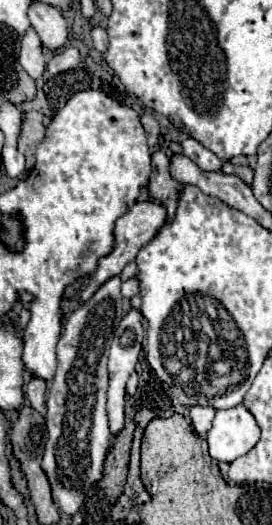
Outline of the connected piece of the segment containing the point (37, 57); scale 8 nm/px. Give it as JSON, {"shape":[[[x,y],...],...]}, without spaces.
{"shape":[[[28,28],[26,34],[22,36],[22,50],[18,56],[22,68],[36,80],[40,78],[40,74],[44,72],[46,60],[44,60],[44,52],[42,52],[42,42],[38,38],[38,34],[34,32],[34,28]]]}

